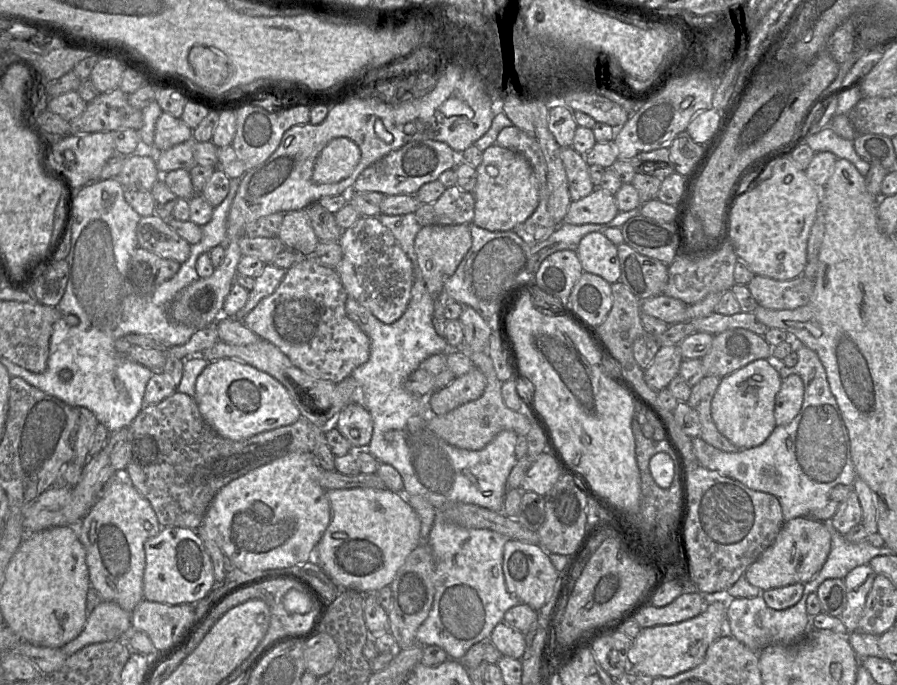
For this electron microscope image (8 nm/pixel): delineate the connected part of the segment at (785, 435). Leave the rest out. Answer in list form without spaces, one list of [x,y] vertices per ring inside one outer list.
[[[791,337],[789,341],[792,341],[792,351],[797,353],[796,365],[786,367],[782,360],[778,361],[773,357],[769,357],[768,361],[778,371],[781,379],[792,374],[796,374],[802,379],[804,396],[798,415],[789,424],[776,425],[770,436],[761,445],[739,449],[734,453],[723,452],[707,444],[699,437],[692,439],[692,448],[698,465],[716,471],[721,476],[737,480],[752,490],[775,496],[780,503],[784,521],[800,516],[808,517],[813,510],[823,508],[827,504],[830,500],[829,493],[834,486],[843,484],[852,487],[857,478],[851,460],[848,432],[836,399],[830,391],[825,368],[816,352],[800,342],[792,340]]]

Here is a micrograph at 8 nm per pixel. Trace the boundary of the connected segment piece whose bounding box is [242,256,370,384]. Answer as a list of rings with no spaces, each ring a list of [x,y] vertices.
[[[306,256],[286,270],[276,290],[260,300],[242,319],[242,323],[260,339],[267,340],[277,347],[293,365],[306,374],[338,384],[351,375],[355,368],[367,362],[370,356],[368,336],[345,312],[347,297],[336,270],[321,264],[314,256]]]

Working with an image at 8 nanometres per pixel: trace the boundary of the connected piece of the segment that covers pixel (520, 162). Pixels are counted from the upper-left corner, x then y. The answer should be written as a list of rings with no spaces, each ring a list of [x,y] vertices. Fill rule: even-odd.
[[[494,144],[483,151],[480,165],[476,167],[477,181],[473,190],[475,198],[474,217],[476,226],[493,231],[511,231],[529,218],[539,203],[538,181],[531,165],[520,153]]]

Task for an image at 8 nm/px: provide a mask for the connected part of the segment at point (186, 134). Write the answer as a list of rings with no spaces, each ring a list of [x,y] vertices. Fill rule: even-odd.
[[[162,111],[155,125],[154,147],[165,151],[179,143],[192,142],[192,132],[180,118]]]

